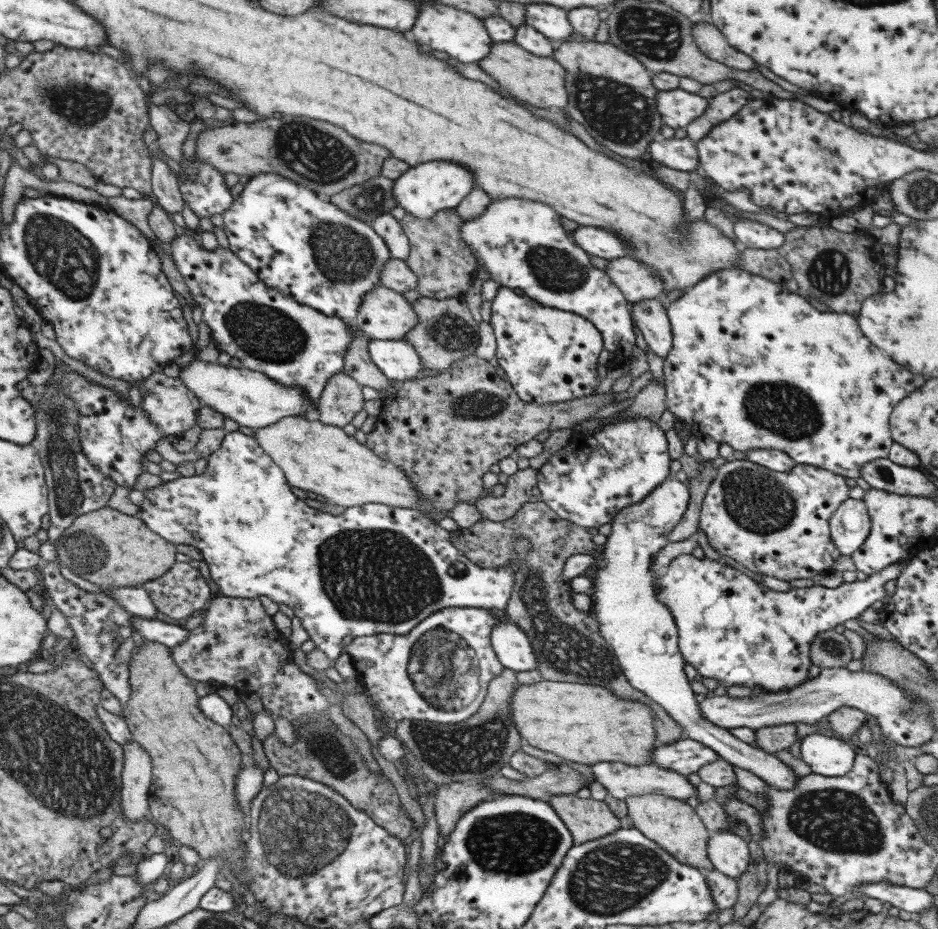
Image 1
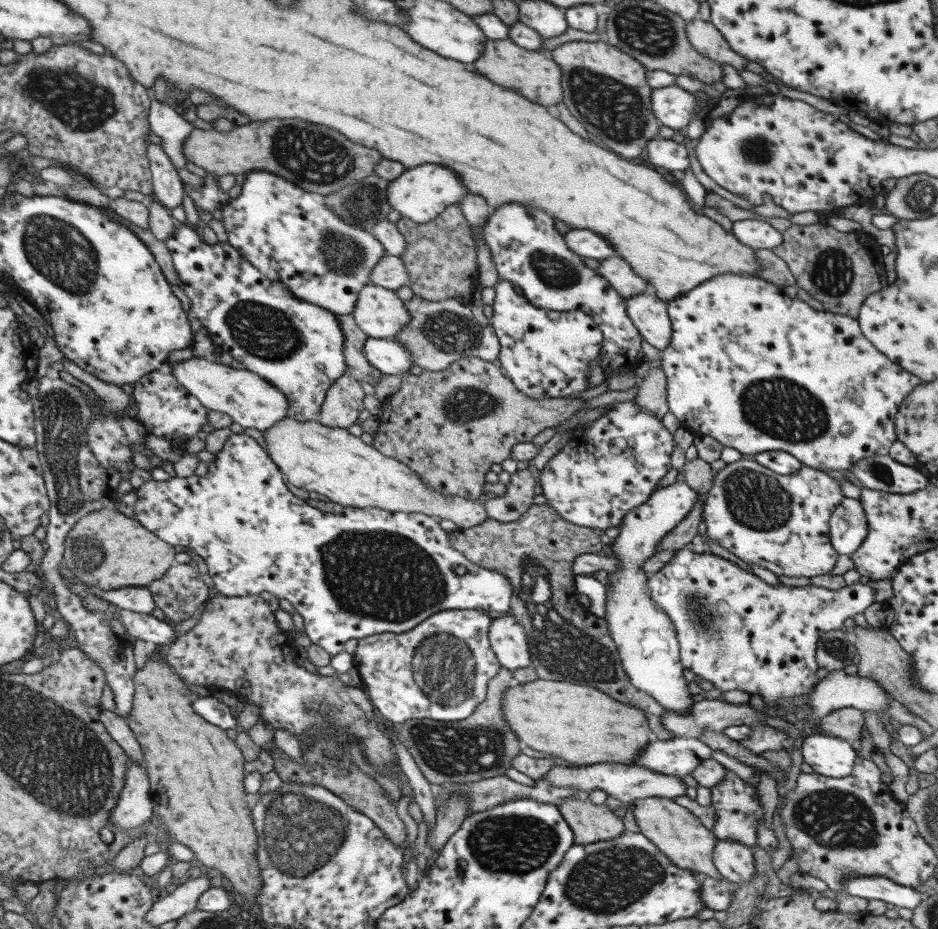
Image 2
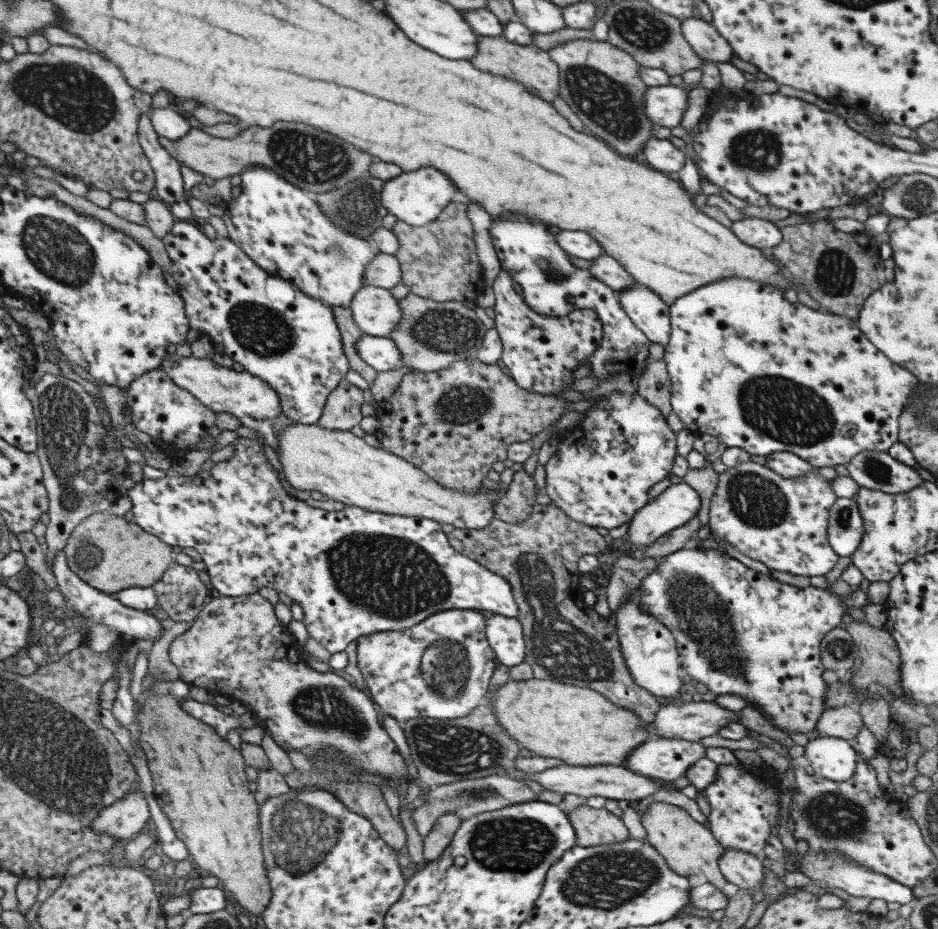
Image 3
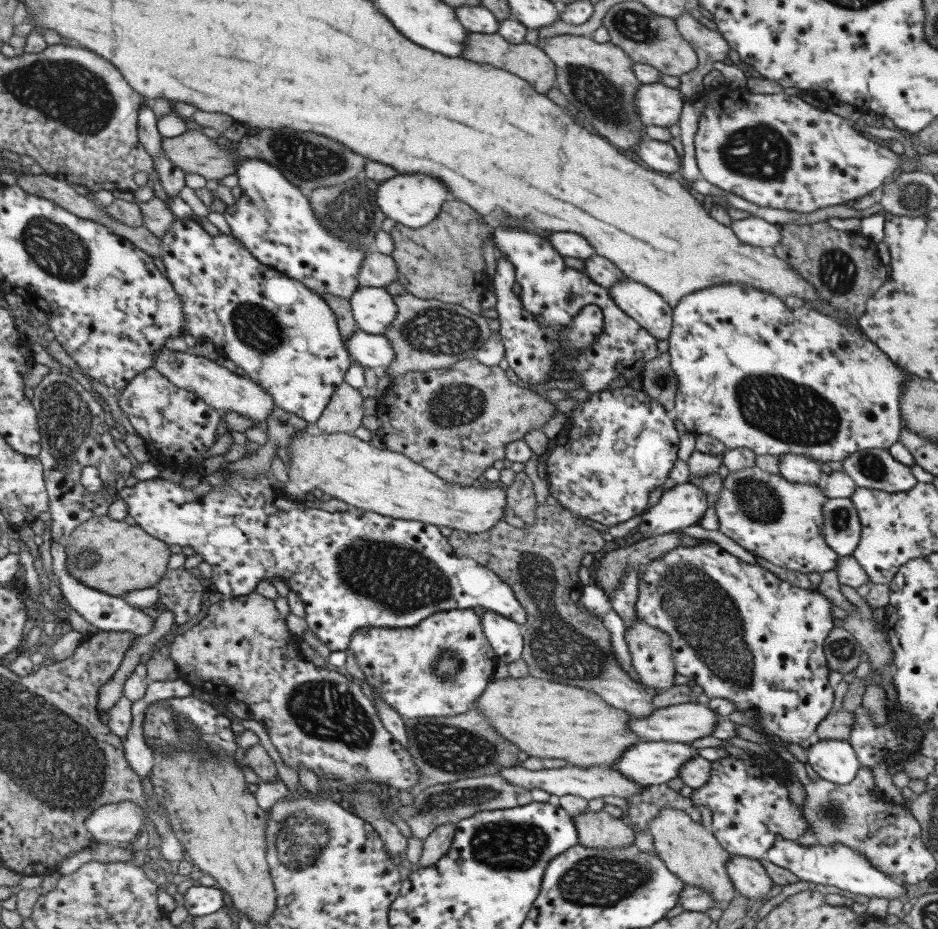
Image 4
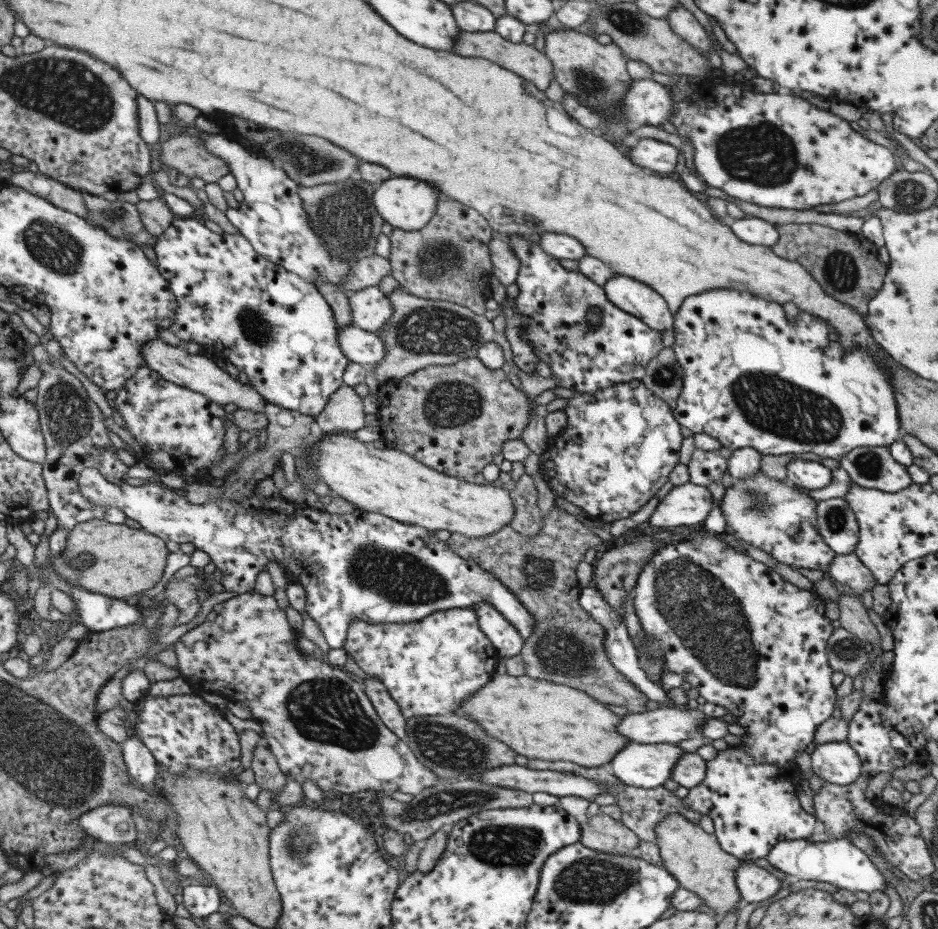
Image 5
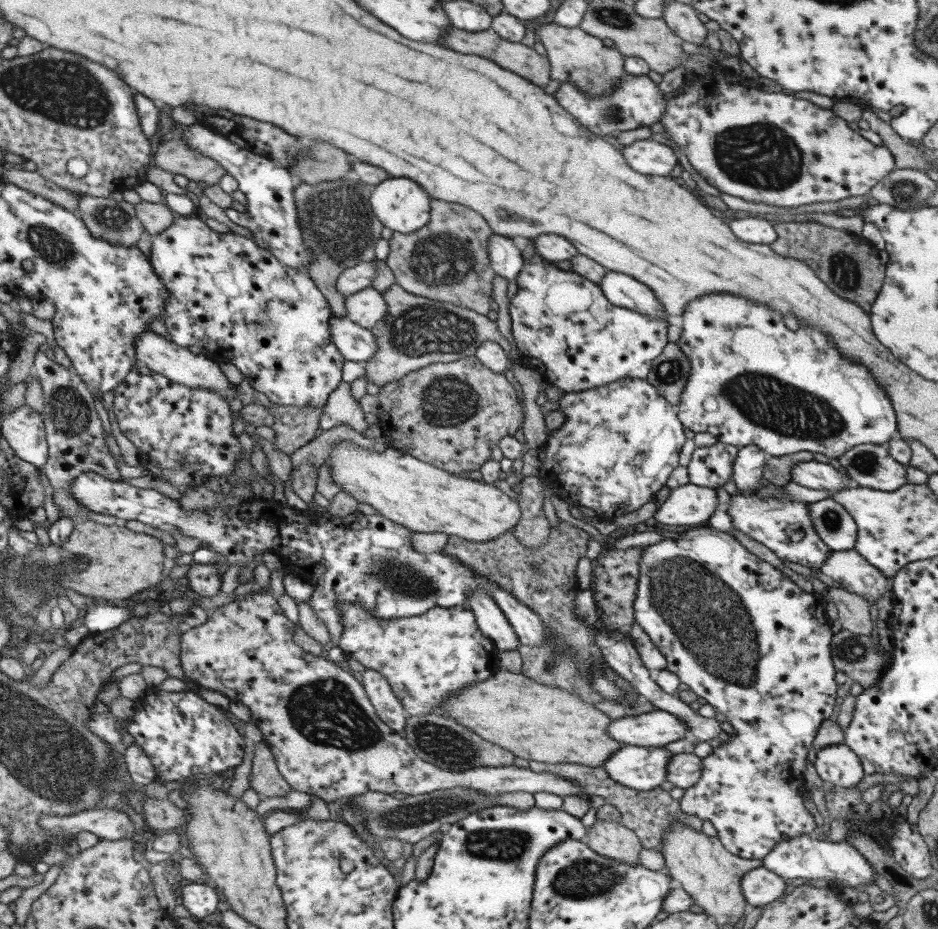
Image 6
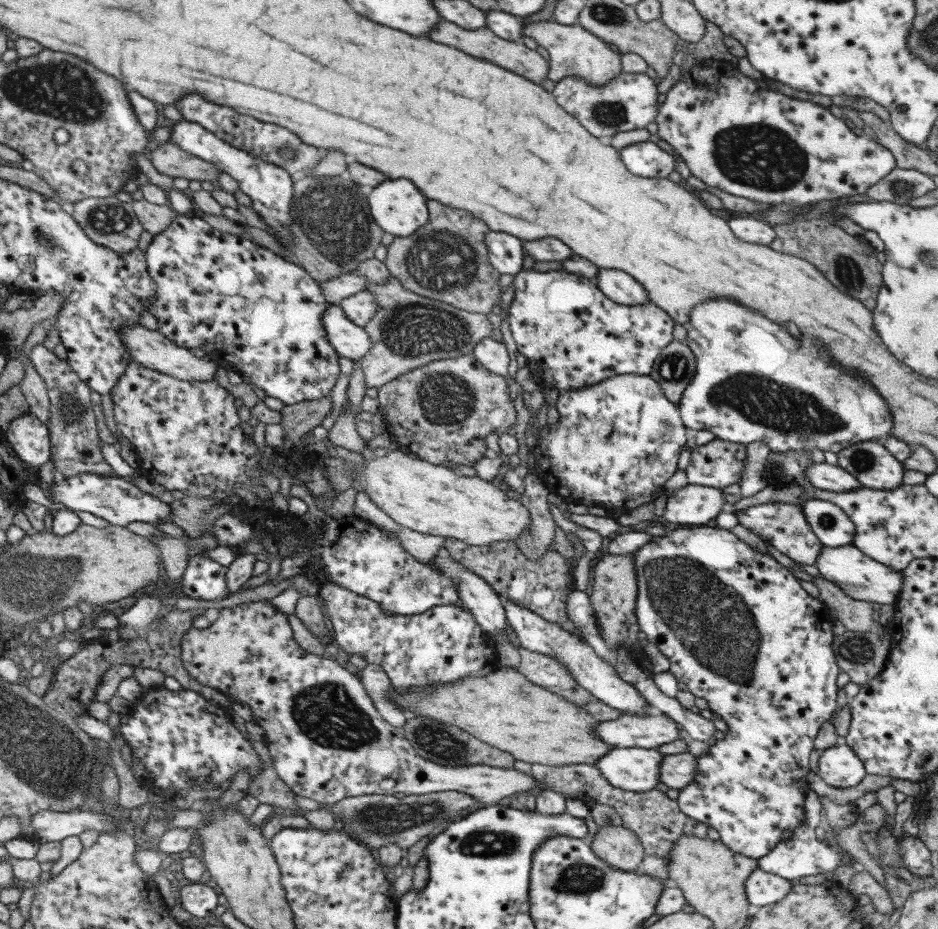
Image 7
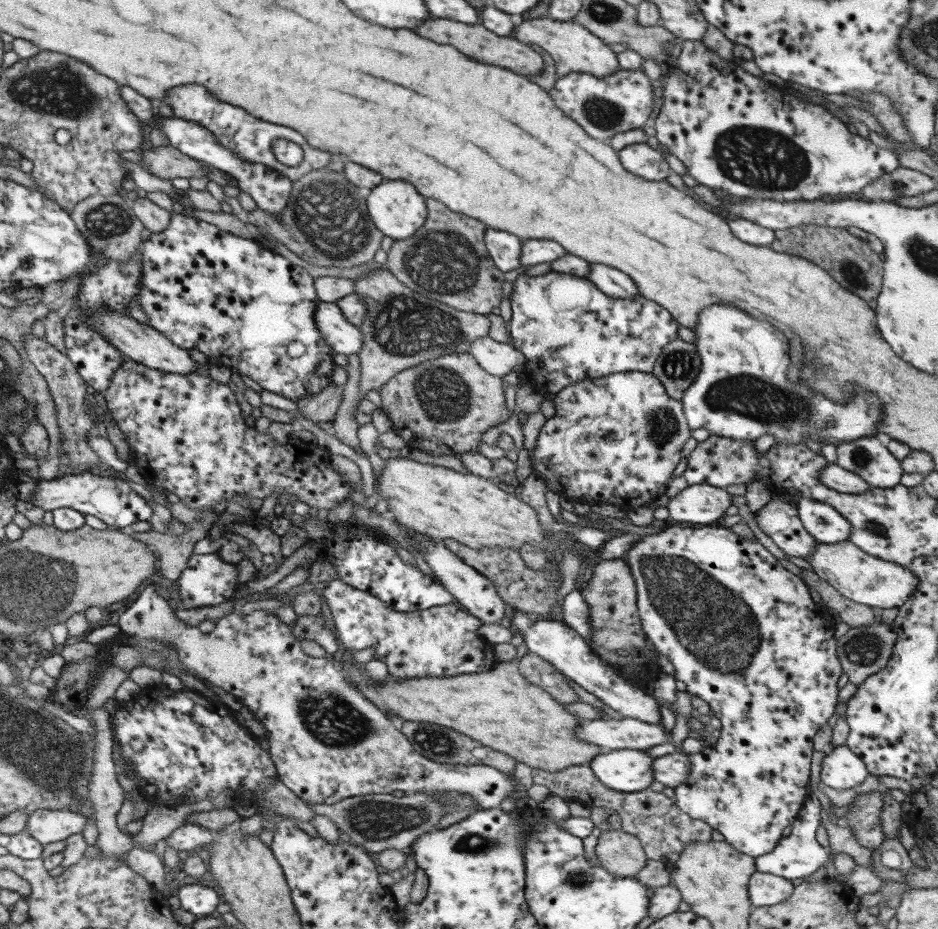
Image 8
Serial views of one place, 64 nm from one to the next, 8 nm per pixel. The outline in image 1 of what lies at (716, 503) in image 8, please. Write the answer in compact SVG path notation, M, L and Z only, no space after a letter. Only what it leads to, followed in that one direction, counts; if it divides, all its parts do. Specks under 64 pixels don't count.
M667 479L642 502L623 508L612 519L611 534L597 553L598 565L587 574L594 584L590 614L595 616L602 638L613 648L618 666L628 682L658 703L692 740L708 746L730 764L753 772L776 790L794 790L798 776L776 757L776 753L760 750L740 740L729 729L720 728L701 715L696 693L684 673L685 661L679 650L674 617L670 609L658 601L658 579L650 571L650 566L658 552L669 544L667 538L682 520L690 497L686 482Z

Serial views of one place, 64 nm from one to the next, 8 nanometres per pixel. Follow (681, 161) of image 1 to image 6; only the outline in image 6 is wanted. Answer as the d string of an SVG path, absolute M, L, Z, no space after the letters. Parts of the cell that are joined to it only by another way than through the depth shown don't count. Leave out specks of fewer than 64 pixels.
M651 138L626 145L621 153L625 156L630 169L642 175L669 177L679 163L678 151L673 145Z

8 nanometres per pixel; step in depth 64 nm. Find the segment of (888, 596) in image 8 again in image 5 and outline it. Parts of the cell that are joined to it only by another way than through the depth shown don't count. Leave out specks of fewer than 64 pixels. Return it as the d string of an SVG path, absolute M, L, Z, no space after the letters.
M855 553L838 554L827 568L835 581L858 592L871 591L878 585L872 571L858 560Z

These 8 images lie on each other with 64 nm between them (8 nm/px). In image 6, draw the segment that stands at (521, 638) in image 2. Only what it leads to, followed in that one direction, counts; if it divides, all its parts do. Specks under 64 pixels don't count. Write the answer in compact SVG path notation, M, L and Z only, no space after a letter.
M476 590L470 594L466 607L474 613L480 630L492 640L498 651L518 650L521 645L518 635L492 596L484 590Z

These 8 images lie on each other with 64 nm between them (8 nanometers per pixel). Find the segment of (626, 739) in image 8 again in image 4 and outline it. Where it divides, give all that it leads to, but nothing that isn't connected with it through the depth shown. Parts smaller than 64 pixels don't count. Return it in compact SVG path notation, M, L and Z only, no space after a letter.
M679 703L671 706L654 709L646 718L632 716L629 720L629 729L637 734L642 741L668 740L680 743L692 743L698 738L708 736L713 731L713 726L723 720L708 706L701 703Z

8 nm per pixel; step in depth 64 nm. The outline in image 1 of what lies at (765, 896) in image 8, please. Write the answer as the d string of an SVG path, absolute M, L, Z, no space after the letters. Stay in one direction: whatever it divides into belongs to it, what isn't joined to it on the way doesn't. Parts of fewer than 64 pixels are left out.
M730 830L712 833L708 841L707 853L718 872L734 879L742 876L751 862L749 843Z

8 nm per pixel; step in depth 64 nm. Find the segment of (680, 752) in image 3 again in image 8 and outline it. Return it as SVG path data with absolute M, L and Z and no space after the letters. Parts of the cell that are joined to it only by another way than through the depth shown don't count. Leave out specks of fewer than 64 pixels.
M618 749L597 754L588 764L598 780L618 792L638 792L654 782L653 760L644 750Z

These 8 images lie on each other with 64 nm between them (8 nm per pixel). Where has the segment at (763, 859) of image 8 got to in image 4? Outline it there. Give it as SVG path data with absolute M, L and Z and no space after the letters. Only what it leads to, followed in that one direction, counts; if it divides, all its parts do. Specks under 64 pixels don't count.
M775 840L773 846L767 850L764 859L773 862L776 866L787 868L801 881L815 882L819 886L836 886L852 894L887 898L889 901L894 898L906 901L905 886L877 869L861 852L842 843L828 846L818 844L802 846L793 840Z

